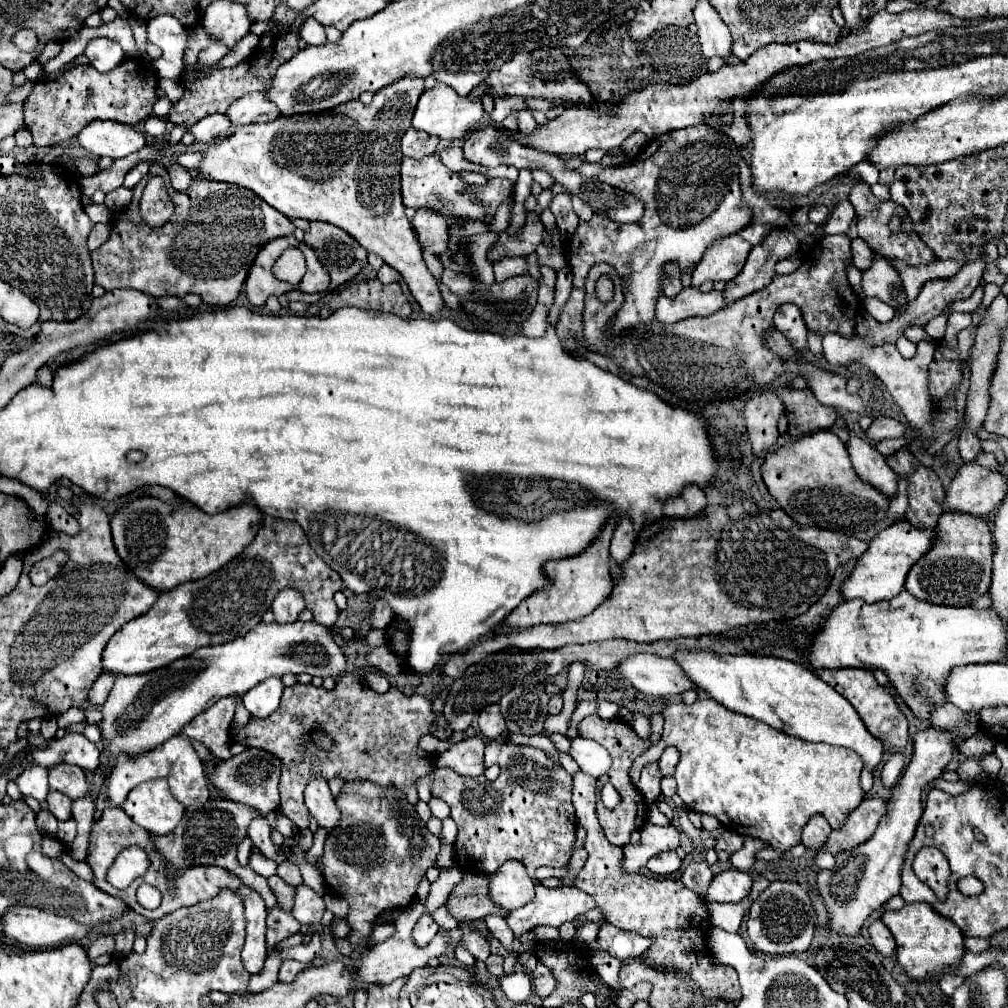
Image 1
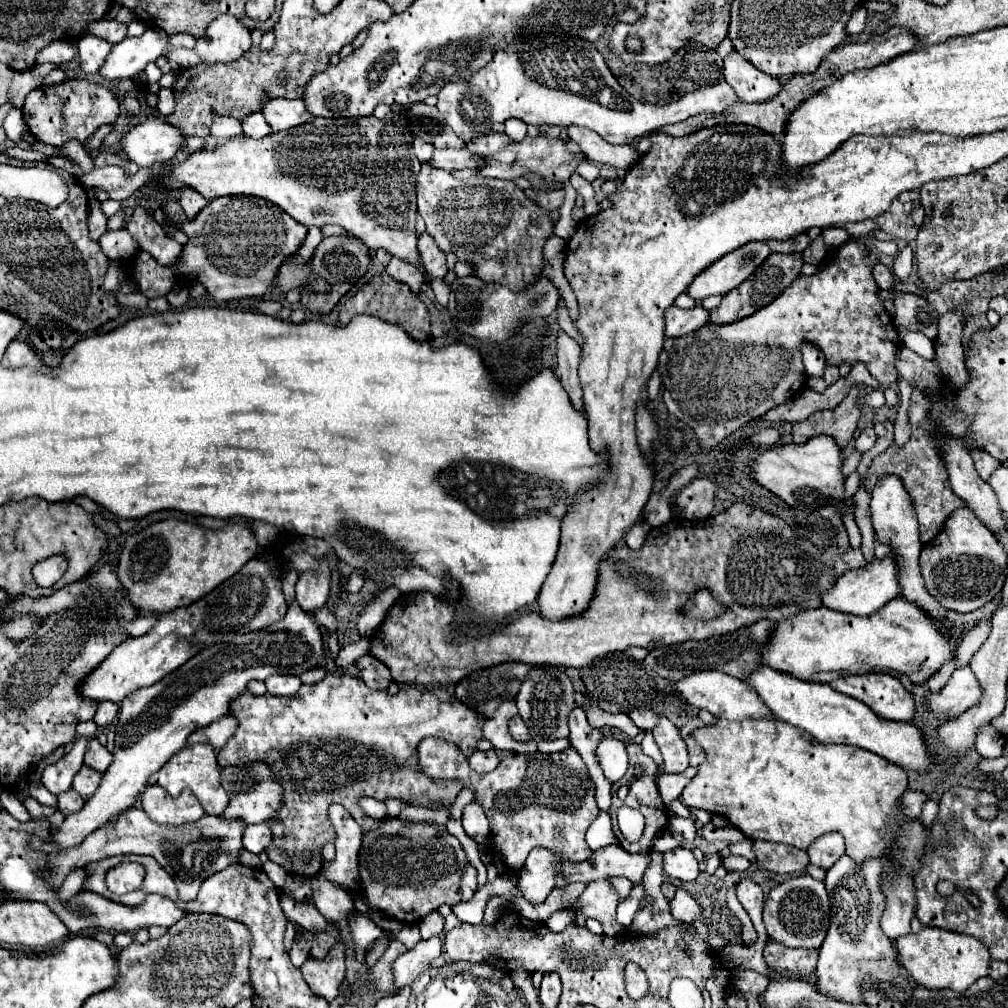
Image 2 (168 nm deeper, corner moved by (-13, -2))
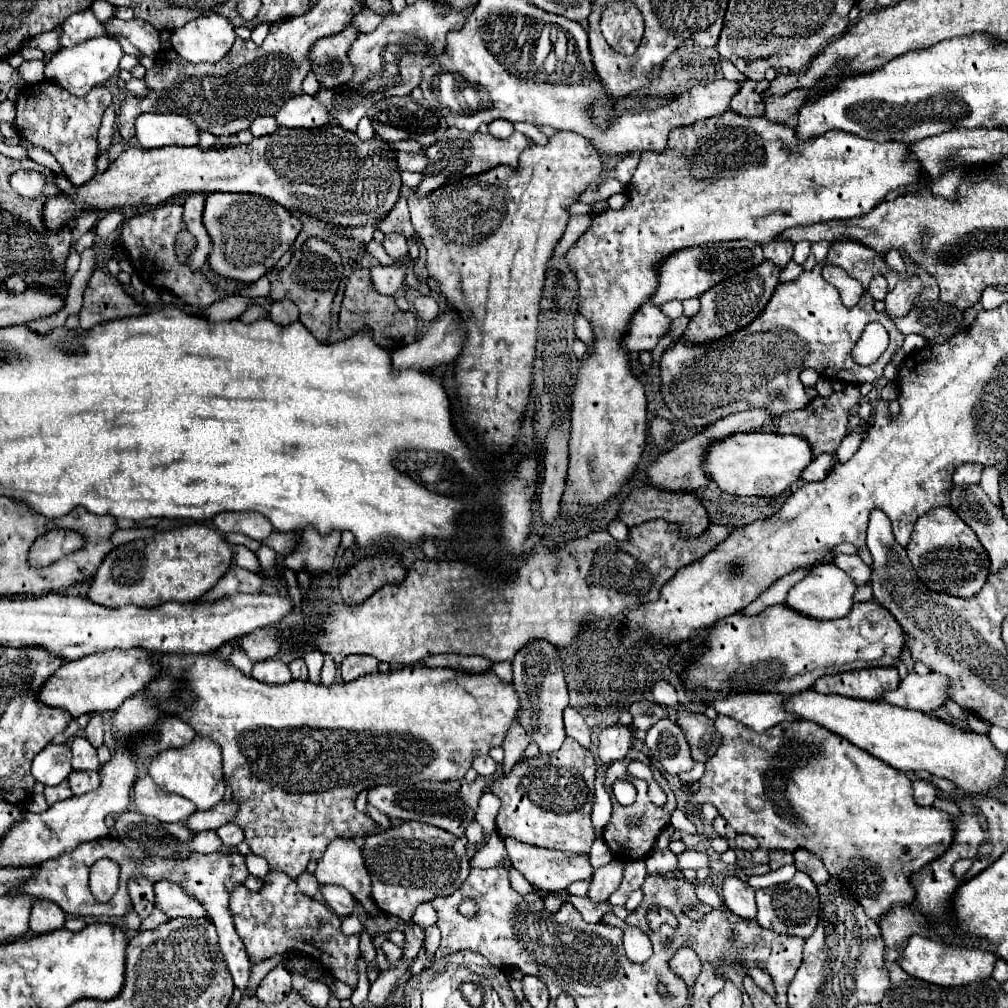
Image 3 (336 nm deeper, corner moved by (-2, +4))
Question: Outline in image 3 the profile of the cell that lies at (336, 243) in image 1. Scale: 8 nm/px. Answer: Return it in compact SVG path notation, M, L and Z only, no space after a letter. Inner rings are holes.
M309 238L299 250L295 250L291 262L283 270L271 270L269 272L269 282L271 282L271 300L279 298L289 298L297 304L301 312L301 324L309 328L309 332L319 340L319 342L329 342L329 330L331 330L331 304L339 288L341 280L341 258L337 250L327 244L325 240Z

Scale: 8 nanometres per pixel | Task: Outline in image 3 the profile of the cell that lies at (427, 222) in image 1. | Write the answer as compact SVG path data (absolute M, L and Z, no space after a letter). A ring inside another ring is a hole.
M393 264L393 266L375 266L371 270L371 282L373 282L373 288L379 292L379 294L385 294L385 296L393 296L401 286L403 286L403 268Z

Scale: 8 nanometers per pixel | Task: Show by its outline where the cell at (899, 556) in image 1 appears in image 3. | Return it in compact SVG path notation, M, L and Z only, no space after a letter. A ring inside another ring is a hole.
M829 562L829 564L811 568L811 572L793 586L787 594L785 606L789 606L791 610L797 610L799 614L805 614L809 618L817 618L817 620L843 618L853 606L855 590L857 590L857 586L853 584L853 580L849 576L845 576L845 572L839 570L833 562Z

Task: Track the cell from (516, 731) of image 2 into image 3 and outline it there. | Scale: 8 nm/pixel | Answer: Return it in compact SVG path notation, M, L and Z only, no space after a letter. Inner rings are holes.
M513 722L513 726L509 728L509 734L505 736L503 742L503 750L505 750L505 762L503 762L503 774L509 774L511 768L517 764L517 760L521 758L521 754L525 752L525 748L531 744L531 736L527 736L525 728L521 728L519 722Z

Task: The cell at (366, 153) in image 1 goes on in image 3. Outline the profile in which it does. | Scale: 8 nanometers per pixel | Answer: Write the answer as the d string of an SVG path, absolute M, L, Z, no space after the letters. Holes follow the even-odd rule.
M327 126L317 130L279 128L275 134L255 138L247 146L231 146L223 150L201 150L199 146L145 150L139 146L129 146L125 152L119 154L119 158L109 164L103 174L97 174L87 184L77 186L73 194L57 192L55 196L49 196L43 206L43 224L45 228L49 228L49 232L57 232L69 222L69 218L77 218L85 210L109 212L123 206L155 206L181 192L247 192L271 198L287 210L301 210L309 216L319 216L321 220L329 220L341 226L365 226L377 224L383 216L387 216L387 212L395 206L399 198L399 188L399 168L395 160L395 150L389 142L383 142L377 136L369 142L361 142L355 132L347 132L339 126Z

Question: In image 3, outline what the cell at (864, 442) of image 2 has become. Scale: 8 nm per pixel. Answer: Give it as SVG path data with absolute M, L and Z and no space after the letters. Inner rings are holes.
M821 454L817 460L813 460L813 464L809 468L805 468L805 472L801 474L803 482L819 482L827 476L829 468L833 466L835 460L831 460L829 454Z

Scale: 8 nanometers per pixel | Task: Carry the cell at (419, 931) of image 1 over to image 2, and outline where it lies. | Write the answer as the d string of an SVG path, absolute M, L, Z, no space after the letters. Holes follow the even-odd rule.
M432 936L428 940L420 940L414 948L410 948L406 954L396 958L394 962L394 980L398 988L410 986L414 978L426 970L434 958L442 954L442 940L438 936Z

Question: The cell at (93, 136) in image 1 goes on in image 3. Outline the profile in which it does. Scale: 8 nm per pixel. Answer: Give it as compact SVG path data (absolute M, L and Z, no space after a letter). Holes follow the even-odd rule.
M141 114L135 126L143 148L199 146L201 130L183 114Z

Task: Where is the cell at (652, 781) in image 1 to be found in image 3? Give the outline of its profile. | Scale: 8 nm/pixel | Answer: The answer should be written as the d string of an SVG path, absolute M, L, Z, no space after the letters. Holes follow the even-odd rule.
M659 720L649 728L645 738L651 756L663 766L665 772L677 776L693 768L693 758L683 730L673 720Z

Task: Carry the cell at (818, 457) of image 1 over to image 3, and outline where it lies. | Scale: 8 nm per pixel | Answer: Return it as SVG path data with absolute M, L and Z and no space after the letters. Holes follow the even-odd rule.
M743 432L743 434L733 434L725 436L725 440L717 440L715 444L709 444L709 452L705 456L705 474L715 480L715 484L733 496L769 496L769 498L779 498L785 494L791 484L799 482L801 472L809 466L813 460L811 446L807 440L801 436L781 436L773 432Z

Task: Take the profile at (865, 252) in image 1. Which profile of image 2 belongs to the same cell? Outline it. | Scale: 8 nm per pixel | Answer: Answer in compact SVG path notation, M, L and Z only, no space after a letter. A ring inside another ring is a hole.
M876 262L876 268L872 268L872 274L874 274L874 280L876 284L882 288L882 290L890 290L890 286L894 284L894 274L892 270L882 264L882 262Z

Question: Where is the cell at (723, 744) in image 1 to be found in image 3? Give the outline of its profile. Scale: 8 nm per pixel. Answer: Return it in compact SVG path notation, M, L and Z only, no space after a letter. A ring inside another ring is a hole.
M719 716L715 728L723 734L723 744L705 764L705 776L699 780L701 790L693 794L687 784L683 790L693 804L715 804L735 832L757 838L759 848L753 852L753 864L767 864L769 852L773 850L795 852L805 848L819 856L829 874L855 894L857 902L865 908L865 914L879 922L891 904L915 900L911 876L917 874L923 864L931 864L943 856L953 844L955 828L951 816L933 806L917 806L907 774L819 724L797 720L777 724L765 732L755 732L729 716Z

